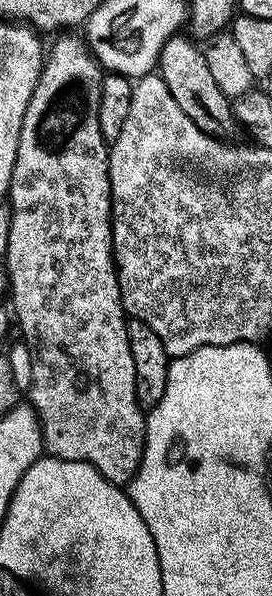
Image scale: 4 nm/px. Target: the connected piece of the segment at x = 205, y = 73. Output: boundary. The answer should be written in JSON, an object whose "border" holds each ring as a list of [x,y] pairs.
{"border":[[[175,35],[169,38],[161,49],[158,64],[158,76],[164,80],[166,87],[170,87],[170,95],[174,95],[174,103],[182,107],[182,112],[194,122],[206,135],[221,139],[232,139],[238,133],[236,116],[232,110],[233,102],[222,91],[218,91],[218,83],[210,72],[210,66],[206,64],[204,49],[198,47],[192,41],[187,41],[183,35]]]}

